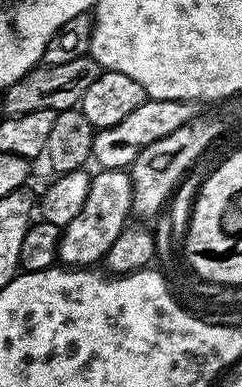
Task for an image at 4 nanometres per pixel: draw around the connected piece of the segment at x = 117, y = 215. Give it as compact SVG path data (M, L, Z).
M99 169L90 179L88 200L84 208L72 220L72 224L62 227L62 239L58 249L58 262L66 268L90 268L105 259L108 248L116 244L116 236L128 225L132 218L132 184L126 170Z

